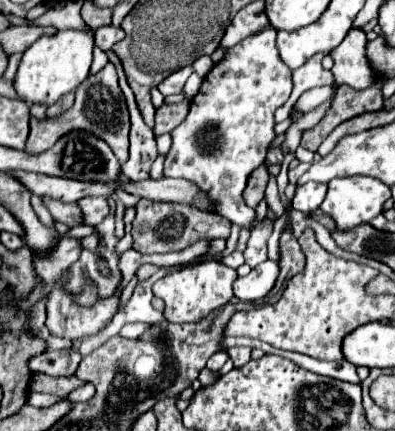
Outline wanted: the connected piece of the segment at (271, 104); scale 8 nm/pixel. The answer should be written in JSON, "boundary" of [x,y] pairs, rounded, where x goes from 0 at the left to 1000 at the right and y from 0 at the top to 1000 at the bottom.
{"boundary":[[[668,67],[648,81],[623,86],[603,104],[592,104],[572,137],[547,146],[542,160],[522,174],[501,220],[481,239],[476,271],[435,304],[435,346],[420,360],[415,411],[456,411],[486,420],[506,443],[542,466],[542,490],[597,517],[608,527],[628,527],[643,513],[643,485],[623,480],[613,466],[613,443],[633,401],[673,374],[673,350],[694,327],[694,258],[724,239],[739,211],[739,165],[709,142],[699,118],[699,72]]]}

